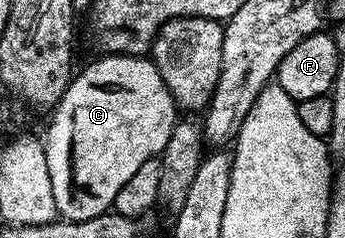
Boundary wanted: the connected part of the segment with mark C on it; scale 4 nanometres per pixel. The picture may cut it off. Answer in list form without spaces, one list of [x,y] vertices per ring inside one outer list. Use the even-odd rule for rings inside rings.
[[[102,54],[97,58],[99,60],[92,61],[79,76],[77,73],[71,79],[66,92],[62,96],[62,100],[59,104],[55,104],[52,109],[54,117],[51,118],[50,125],[46,128],[46,138],[44,137],[49,177],[52,180],[53,197],[56,200],[58,216],[62,220],[91,220],[97,216],[103,216],[105,212],[111,211],[114,207],[116,194],[120,194],[124,182],[128,182],[128,178],[132,178],[132,174],[136,174],[136,170],[140,170],[140,166],[144,166],[144,162],[162,155],[162,151],[167,145],[168,138],[171,137],[176,123],[176,116],[174,116],[176,105],[174,99],[164,82],[164,78],[160,78],[160,70],[154,65],[153,59],[146,56],[120,56],[117,54]]]

